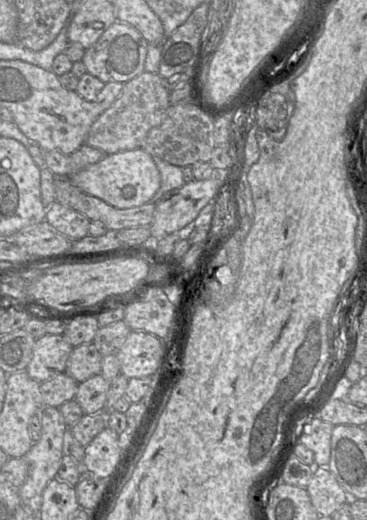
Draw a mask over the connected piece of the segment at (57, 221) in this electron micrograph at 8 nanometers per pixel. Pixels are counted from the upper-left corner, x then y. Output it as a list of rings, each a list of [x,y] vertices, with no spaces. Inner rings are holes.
[[[58,201],[53,202],[47,208],[45,220],[73,241],[82,239],[89,234],[90,219]]]

